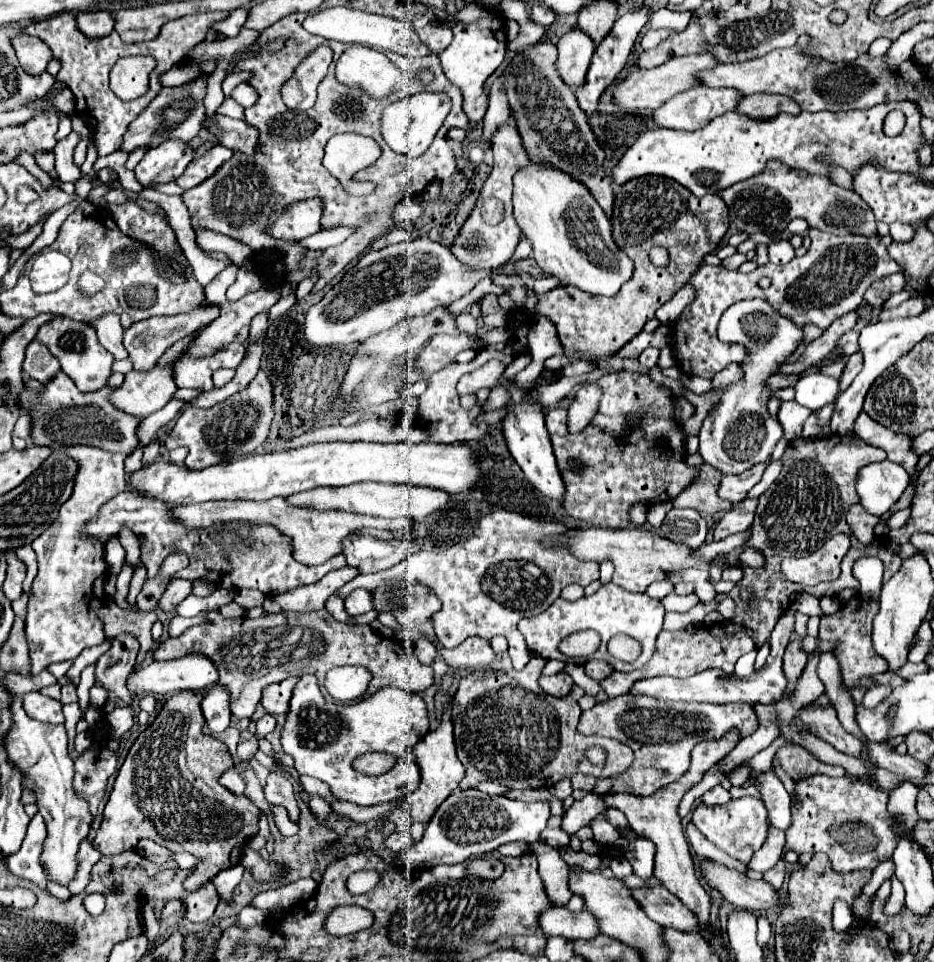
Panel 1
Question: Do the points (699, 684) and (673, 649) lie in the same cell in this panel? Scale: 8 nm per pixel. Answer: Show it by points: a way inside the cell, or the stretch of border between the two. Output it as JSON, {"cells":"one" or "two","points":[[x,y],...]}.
{"cells":"two","points":[[646,679],[661,676],[688,678],[689,676],[697,675],[699,672],[715,668],[722,669],[723,672],[729,674],[734,673]]}

